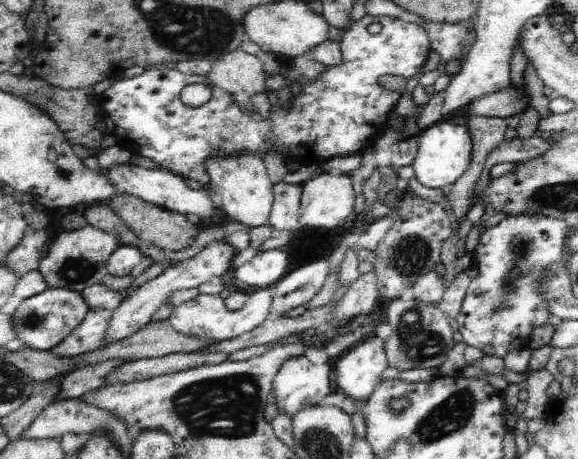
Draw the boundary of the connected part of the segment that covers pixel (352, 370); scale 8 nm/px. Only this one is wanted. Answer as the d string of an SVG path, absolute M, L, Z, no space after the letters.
M376 335L371 336L361 343L357 343L353 349L342 355L336 364L335 383L337 391L358 402L366 402L374 389L381 382L381 373L388 368L385 352L386 343Z

